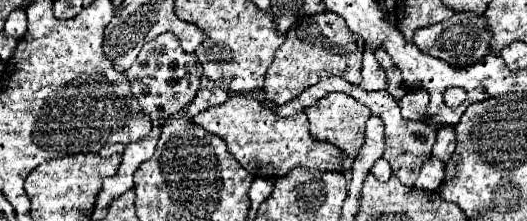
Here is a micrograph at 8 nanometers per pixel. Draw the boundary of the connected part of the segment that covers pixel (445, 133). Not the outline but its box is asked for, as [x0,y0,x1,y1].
[432,127,456,161]

